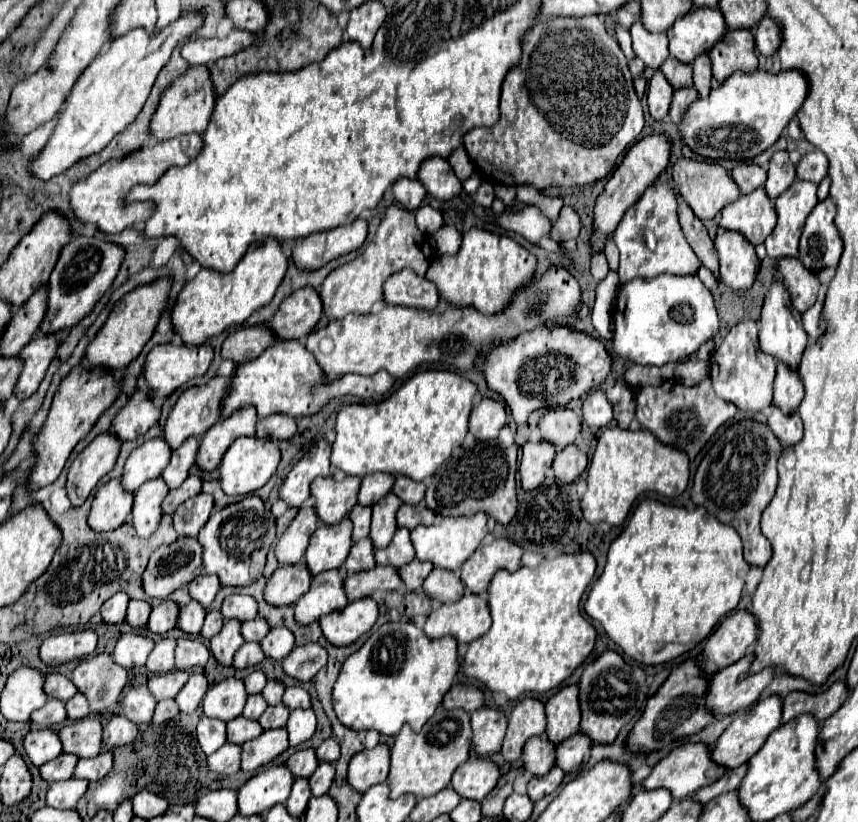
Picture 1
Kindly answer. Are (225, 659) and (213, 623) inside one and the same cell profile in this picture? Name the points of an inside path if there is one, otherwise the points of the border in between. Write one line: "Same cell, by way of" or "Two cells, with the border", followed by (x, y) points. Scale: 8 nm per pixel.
Two cells, with the border (210, 641), (215, 635), (217, 635), (217, 633), (219, 633), (219, 631), (221, 631), (224, 622)

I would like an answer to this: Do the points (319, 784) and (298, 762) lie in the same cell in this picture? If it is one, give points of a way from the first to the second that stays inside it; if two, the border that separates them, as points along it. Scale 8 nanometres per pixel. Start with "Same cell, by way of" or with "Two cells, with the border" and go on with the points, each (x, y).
Two cells, with the border (308, 778), (311, 777), (311, 775), (317, 770), (317, 767), (319, 766), (320, 762)

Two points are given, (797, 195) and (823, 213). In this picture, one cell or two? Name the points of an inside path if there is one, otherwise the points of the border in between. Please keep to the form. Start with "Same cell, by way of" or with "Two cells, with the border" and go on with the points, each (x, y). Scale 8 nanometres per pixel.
Two cells, with the border (798, 258), (800, 238), (803, 234), (803, 229), (807, 217), (811, 214), (811, 211), (813, 211), (813, 209), (817, 206), (818, 201)

